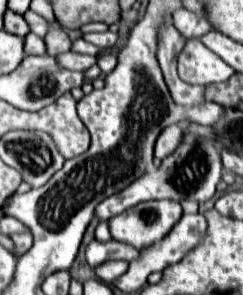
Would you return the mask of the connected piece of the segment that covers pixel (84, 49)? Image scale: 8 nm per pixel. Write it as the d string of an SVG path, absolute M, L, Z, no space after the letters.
M83 38L75 40L73 46L71 46L71 50L73 50L73 52L79 52L79 54L89 54L94 56L101 54L101 50L97 50L93 44L87 44Z

